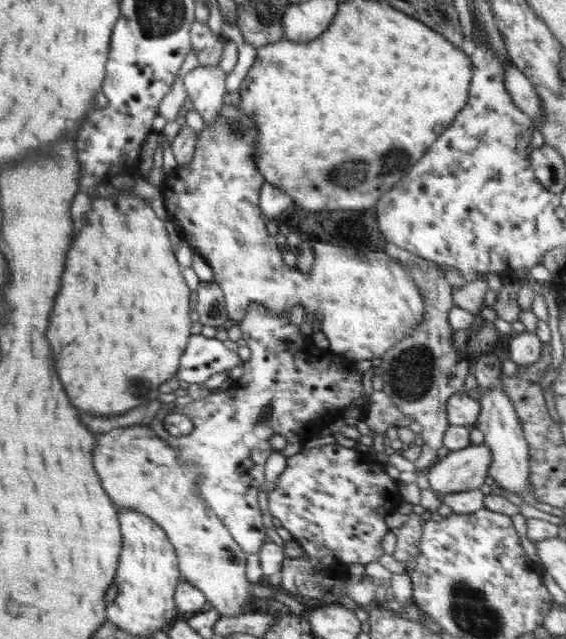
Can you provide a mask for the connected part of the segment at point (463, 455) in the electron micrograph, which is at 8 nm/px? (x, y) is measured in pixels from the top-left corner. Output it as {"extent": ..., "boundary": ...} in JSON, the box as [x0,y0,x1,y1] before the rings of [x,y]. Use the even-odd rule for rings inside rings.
{"extent":[427,443,493,496],"boundary":[[[470,443],[463,449],[450,451],[447,456],[442,457],[437,463],[433,463],[431,469],[428,470],[427,475],[430,488],[435,495],[442,496],[445,496],[445,494],[480,488],[489,481],[487,471],[489,471],[491,461],[493,461],[491,448],[485,443]]]}

